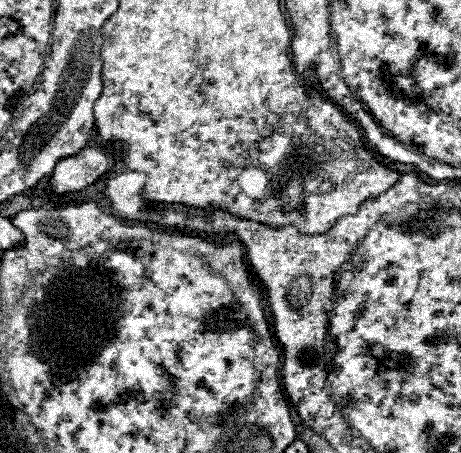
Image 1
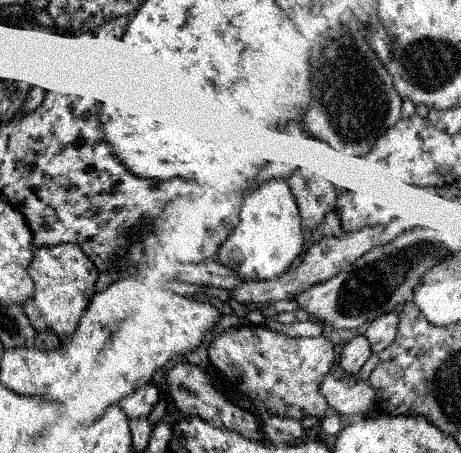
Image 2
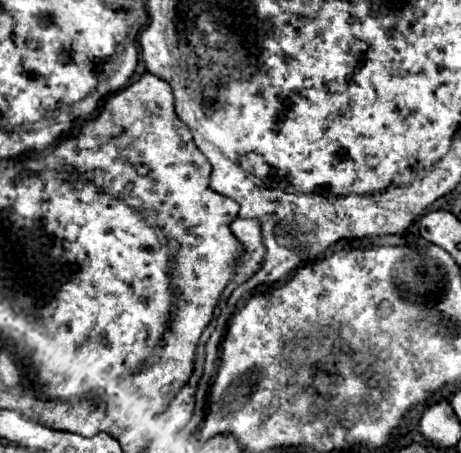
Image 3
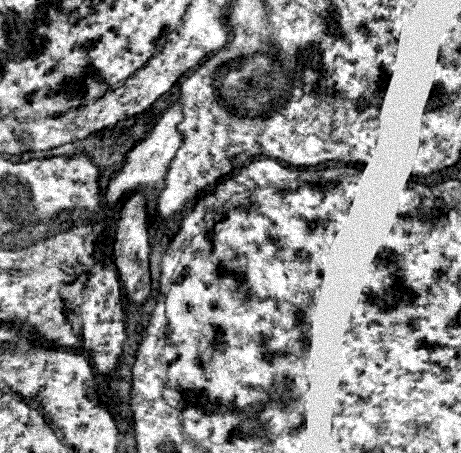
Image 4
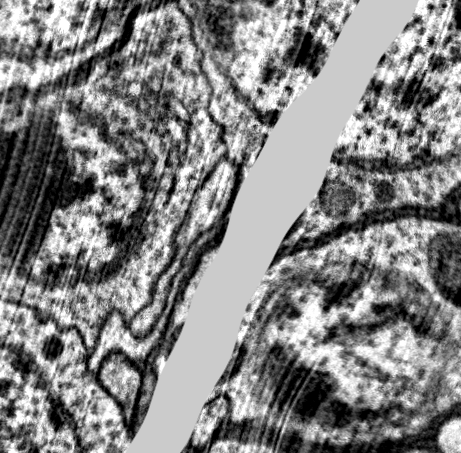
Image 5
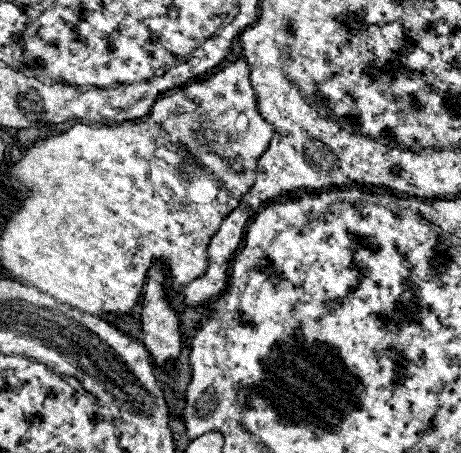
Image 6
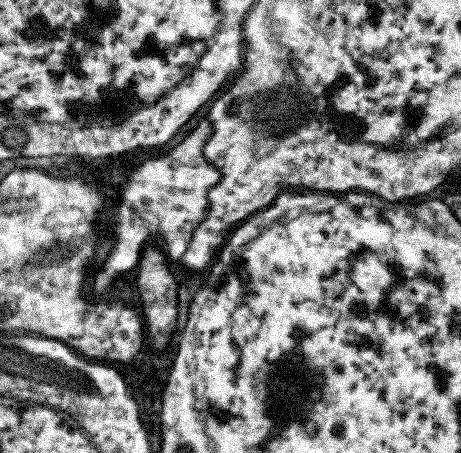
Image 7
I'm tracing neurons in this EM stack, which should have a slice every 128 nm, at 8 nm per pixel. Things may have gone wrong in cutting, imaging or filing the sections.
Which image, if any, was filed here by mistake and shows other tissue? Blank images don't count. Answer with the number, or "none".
2

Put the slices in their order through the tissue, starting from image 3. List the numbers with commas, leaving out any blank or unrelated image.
3, 5, 1, 6, 7, 4

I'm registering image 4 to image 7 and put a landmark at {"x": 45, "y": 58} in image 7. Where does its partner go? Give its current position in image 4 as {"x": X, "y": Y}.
{"x": 14, "y": 43}

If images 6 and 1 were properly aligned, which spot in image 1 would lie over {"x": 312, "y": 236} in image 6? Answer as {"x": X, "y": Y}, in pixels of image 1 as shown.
{"x": 226, "y": 287}

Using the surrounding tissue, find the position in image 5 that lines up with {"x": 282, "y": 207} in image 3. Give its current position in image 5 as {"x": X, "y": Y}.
{"x": 333, "y": 182}

